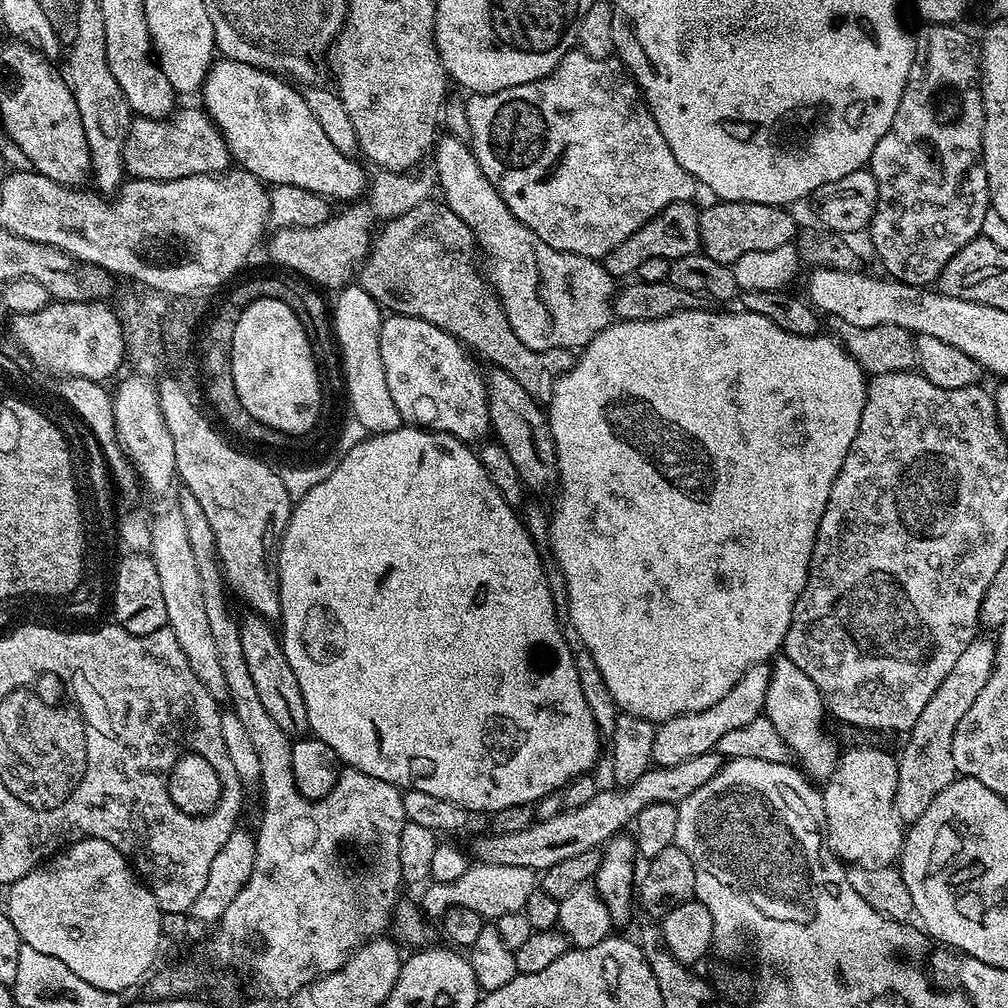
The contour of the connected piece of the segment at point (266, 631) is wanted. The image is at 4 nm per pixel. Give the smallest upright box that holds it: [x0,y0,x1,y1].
[239,611,309,738]

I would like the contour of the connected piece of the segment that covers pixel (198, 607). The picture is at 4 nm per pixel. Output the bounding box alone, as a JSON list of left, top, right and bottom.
[151,506,228,702]

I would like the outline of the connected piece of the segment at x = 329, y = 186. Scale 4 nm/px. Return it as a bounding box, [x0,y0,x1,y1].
[202,58,366,202]

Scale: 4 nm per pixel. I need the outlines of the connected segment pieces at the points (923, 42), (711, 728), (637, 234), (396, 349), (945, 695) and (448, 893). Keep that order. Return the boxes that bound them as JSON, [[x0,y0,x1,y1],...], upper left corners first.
[[867,24,990,286],[652,663,771,767],[602,202,700,278],[380,314,489,442],[894,638,995,826],[418,862,537,918]]

